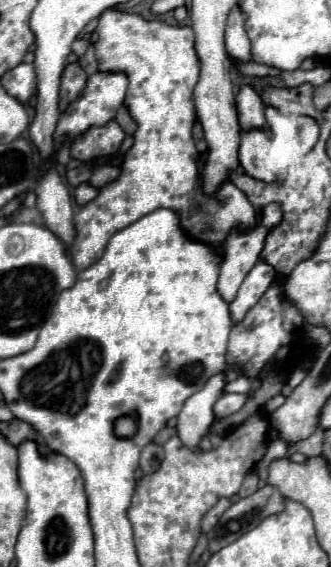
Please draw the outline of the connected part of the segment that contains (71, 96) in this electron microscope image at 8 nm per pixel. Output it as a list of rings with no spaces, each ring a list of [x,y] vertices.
[[[69,64],[64,68],[59,91],[60,112],[64,112],[67,106],[83,92],[85,80],[87,74],[81,70],[79,64]]]

